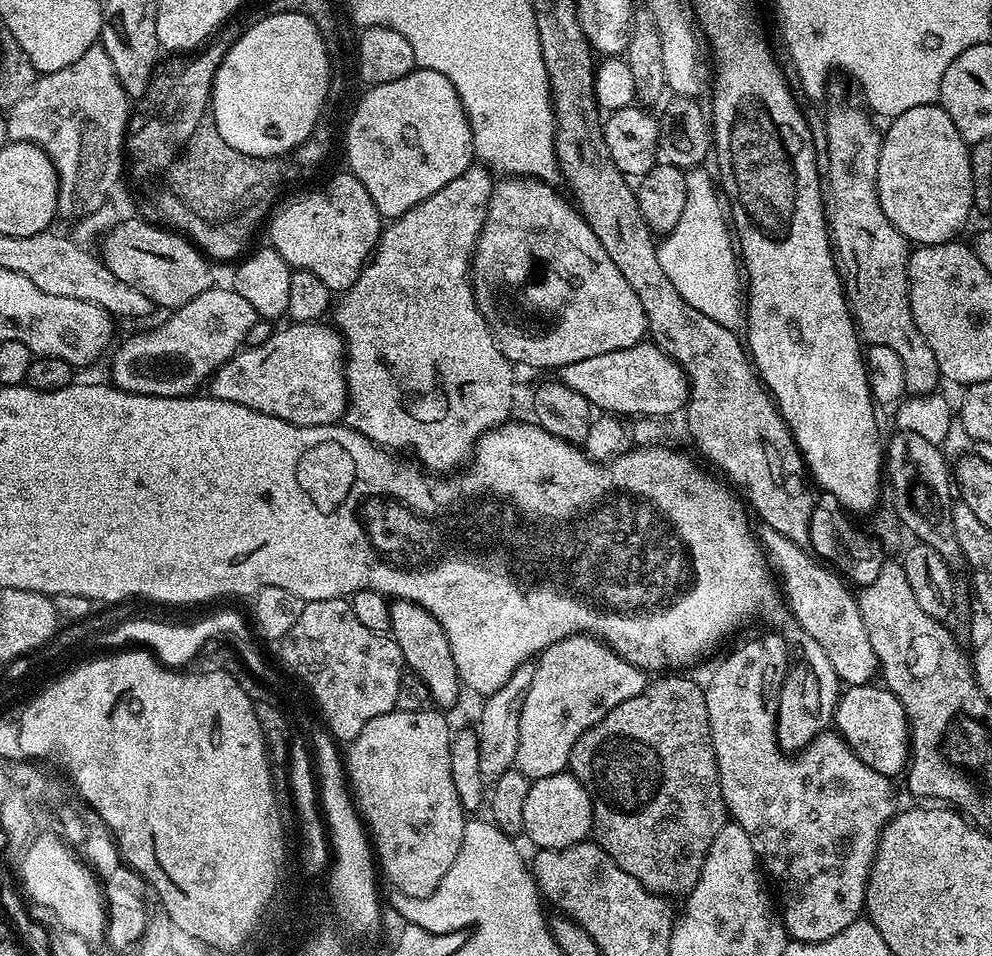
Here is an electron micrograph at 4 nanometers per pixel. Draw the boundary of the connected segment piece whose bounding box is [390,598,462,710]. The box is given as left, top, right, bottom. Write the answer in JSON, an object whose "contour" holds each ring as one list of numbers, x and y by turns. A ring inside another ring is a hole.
{"contour":[[396,598,390,603,390,635,398,650,402,650,407,671,418,674,418,678,426,682,432,704,440,710,454,707,460,700,462,685,458,666,454,666,454,654,450,654,448,635,442,630,440,620,421,604]]}

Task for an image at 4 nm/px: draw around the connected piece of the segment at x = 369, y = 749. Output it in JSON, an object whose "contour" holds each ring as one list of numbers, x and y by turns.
{"contour":[[395,710,386,714,378,714,378,718,370,718,366,726,362,726,362,732,358,738,354,738,346,748,346,775,350,785,350,791,354,797,354,803,370,833,375,859,378,861,379,871,393,885,395,891,401,892,411,900,421,900,434,890,446,878,446,870,454,863,454,858,458,854,458,846,462,846,462,834,464,833,464,821,466,813,458,798,458,790,454,790,454,777,450,775,450,742,452,741,453,729,448,728,448,720,443,711,429,710,427,712,397,712]]}

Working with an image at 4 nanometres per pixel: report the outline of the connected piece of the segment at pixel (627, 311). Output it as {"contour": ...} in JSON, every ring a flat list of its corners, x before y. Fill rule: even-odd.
{"contour":[[526,176,504,178,493,187,486,222,482,226,472,257,470,279,472,287,476,289,478,310,482,314,482,318,486,318,490,330,495,334,502,354,506,354,506,358,516,366,525,364,528,368,558,370,562,366,570,366,570,362,582,362,582,358,594,358,597,354,610,354,610,350,626,350,630,346,641,343,649,335,649,331,642,303,634,294,634,290,630,288,629,283,623,278,621,271,614,266,613,259,606,254,606,249,599,242,598,235,594,234,594,230,591,229,579,211,567,199,564,201,552,188,555,187,547,180,537,180]]}

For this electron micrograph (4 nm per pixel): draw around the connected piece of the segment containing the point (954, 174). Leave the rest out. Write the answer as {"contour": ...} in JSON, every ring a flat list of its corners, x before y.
{"contour":[[939,103,927,104,926,106,914,106,914,110,906,110,906,114,895,117,892,124,883,133,880,142,880,153,878,154,878,202,882,206,882,214,890,218,890,222,898,231,907,238,913,245,923,246,925,244,946,244,957,239,956,236,964,228,964,223,968,220,968,215,973,215,972,207,972,171,970,170,970,146,958,134,958,126,950,122,950,114,940,107]]}

